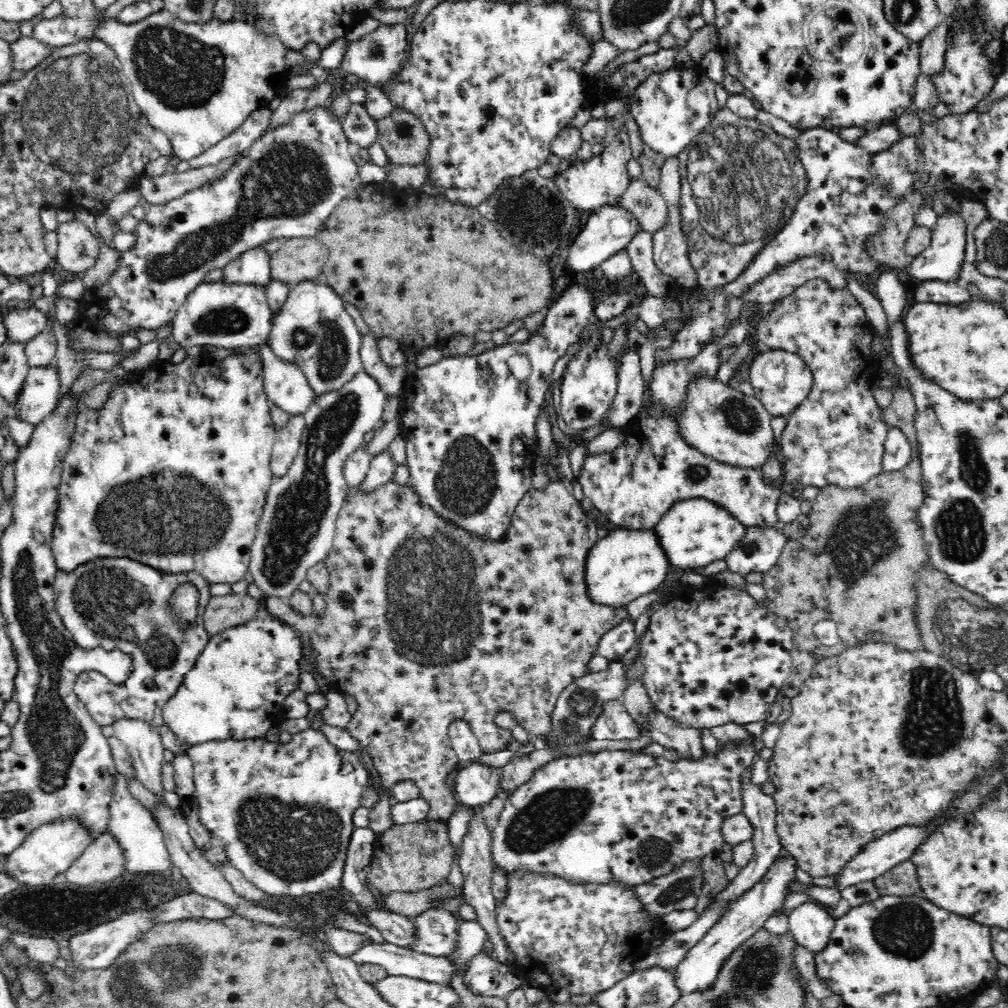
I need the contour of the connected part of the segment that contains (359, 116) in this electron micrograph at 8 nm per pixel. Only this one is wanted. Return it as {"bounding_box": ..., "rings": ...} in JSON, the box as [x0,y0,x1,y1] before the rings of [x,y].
{"bounding_box":[342,103,378,148],"rings":[[[352,103],[350,111],[342,118],[342,128],[350,144],[355,147],[370,148],[378,141],[378,124],[363,104]]]}

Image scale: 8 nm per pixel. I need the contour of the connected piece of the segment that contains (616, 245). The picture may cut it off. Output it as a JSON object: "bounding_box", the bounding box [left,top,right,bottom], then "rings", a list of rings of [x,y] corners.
{"bounding_box":[568,206,641,272],"rings":[[[604,206],[591,213],[583,229],[578,233],[569,248],[568,264],[575,272],[588,271],[598,264],[615,256],[620,250],[627,248],[632,238],[641,231],[638,219],[624,207]]]}

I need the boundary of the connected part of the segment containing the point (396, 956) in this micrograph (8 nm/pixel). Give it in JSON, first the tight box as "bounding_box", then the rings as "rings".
{"bounding_box":[350,942,471,987],"rings":[[[373,942],[372,945],[365,947],[358,955],[350,960],[353,960],[353,962],[356,962],[359,966],[366,963],[378,964],[386,970],[388,975],[406,976],[426,982],[443,984],[448,987],[452,987],[452,979],[456,979],[457,977],[464,978],[471,968],[469,962],[457,964],[457,962],[448,957],[434,957],[428,954],[422,954],[418,952],[418,950],[405,950],[391,943],[376,945],[376,943]]]}

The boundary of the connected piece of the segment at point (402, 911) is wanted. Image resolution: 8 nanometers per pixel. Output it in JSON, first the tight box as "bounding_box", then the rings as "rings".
{"bounding_box":[378,882,462,919],"rings":[[[444,882],[440,886],[428,890],[418,890],[418,892],[387,893],[378,897],[379,907],[389,910],[394,914],[412,919],[422,912],[431,908],[429,900],[434,897],[445,897],[446,895],[459,895],[462,889],[455,888],[452,884]]]}

